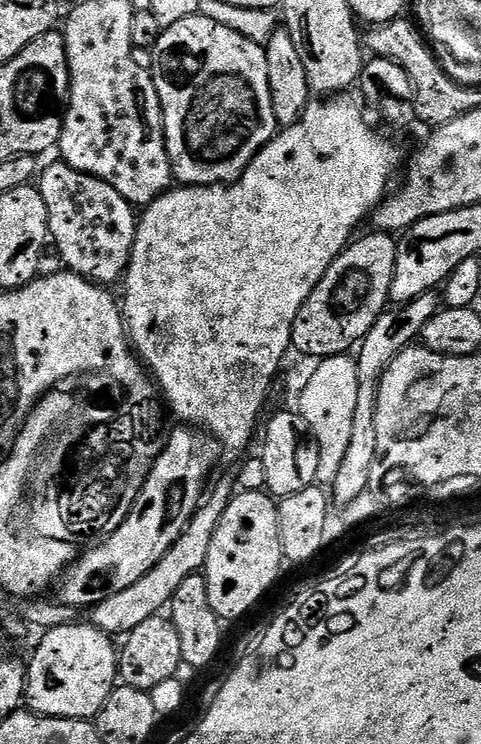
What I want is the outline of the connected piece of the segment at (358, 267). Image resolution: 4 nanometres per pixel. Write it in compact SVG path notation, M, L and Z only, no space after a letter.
M369 231L369 236L353 239L348 247L341 252L339 258L326 270L322 282L314 286L310 298L298 310L298 318L294 318L292 327L292 348L300 351L304 356L343 356L351 353L366 338L370 326L378 322L378 318L389 307L390 286L394 282L394 266L396 265L396 246L398 243L395 235L387 232Z

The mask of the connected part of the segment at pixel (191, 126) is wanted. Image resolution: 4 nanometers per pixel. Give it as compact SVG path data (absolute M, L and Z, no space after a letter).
M202 15L190 16L182 19L180 22L174 23L169 28L163 29L159 33L161 36L156 40L156 49L152 52L152 64L150 63L150 71L152 81L158 90L158 98L160 105L164 111L164 137L169 142L176 140L185 140L188 148L192 152L176 152L169 151L168 157L172 163L172 175L175 183L180 186L227 186L240 179L240 175L250 166L250 162L259 152L264 149L269 142L276 137L278 125L274 116L274 107L271 106L271 92L269 75L266 74L266 54L264 53L265 45L256 44L250 38L246 38L242 34L238 34L238 30L230 30L230 26L222 26L222 22L214 22L210 18Z

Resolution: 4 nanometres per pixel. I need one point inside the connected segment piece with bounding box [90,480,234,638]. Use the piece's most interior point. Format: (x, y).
(150, 596)

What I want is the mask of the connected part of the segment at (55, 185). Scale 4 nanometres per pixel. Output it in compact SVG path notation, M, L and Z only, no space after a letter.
M57 162L43 169L38 176L38 187L42 194L42 202L46 202L48 215L48 234L51 243L56 244L64 264L72 272L77 272L79 279L101 286L112 286L112 283L123 281L128 263L136 241L137 209L114 186L102 182L85 172L71 168L69 164Z

